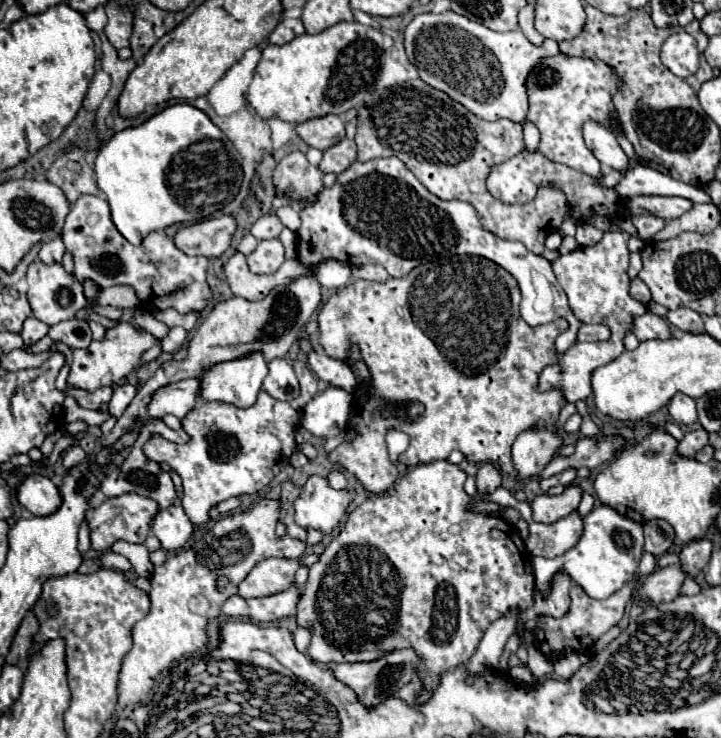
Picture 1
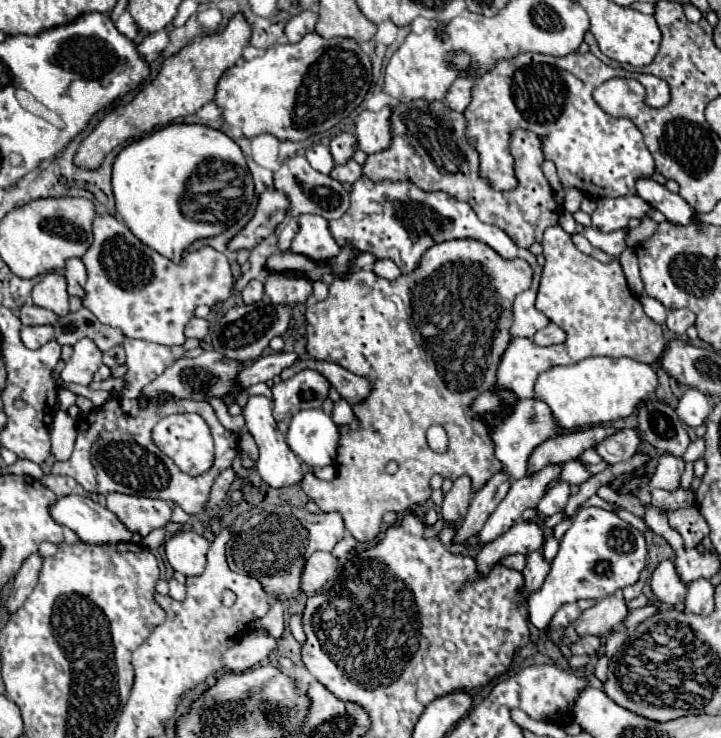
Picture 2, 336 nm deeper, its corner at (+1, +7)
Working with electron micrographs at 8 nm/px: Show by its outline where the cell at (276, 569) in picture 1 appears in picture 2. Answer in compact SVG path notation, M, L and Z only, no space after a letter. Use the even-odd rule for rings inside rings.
M314 552L306 560L306 568L302 574L302 590L304 592L320 592L328 586L328 582L338 576L338 560L330 552Z

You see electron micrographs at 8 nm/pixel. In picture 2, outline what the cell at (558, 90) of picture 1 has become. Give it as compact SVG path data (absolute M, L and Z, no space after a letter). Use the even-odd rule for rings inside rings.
M574 52L564 58L544 54L520 54L516 58L496 62L496 66L476 82L472 100L464 110L466 136L480 156L480 176L498 190L514 190L518 186L518 180L514 176L514 158L508 152L508 136L516 128L524 128L542 136L544 158L556 164L560 182L566 190L576 188L590 200L636 194L634 184L640 178L650 178L654 174L654 158L648 152L646 144L642 144L640 130L628 118L608 116L592 98L594 88L614 77L636 78L646 88L646 104L652 108L662 108L670 102L670 86L666 84L666 80L652 74L634 74L622 68L610 68L592 52Z

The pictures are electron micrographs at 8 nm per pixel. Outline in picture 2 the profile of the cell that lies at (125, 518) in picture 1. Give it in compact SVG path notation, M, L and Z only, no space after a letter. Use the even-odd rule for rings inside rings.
M108 494L106 508L112 510L128 530L138 534L150 534L154 528L162 528L170 522L172 508L164 500L144 498L144 496L126 496L126 494Z

